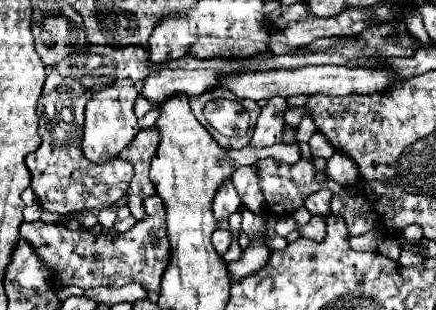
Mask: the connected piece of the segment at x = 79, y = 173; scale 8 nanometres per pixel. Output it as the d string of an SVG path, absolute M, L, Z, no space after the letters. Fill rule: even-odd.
M52 70L46 78L44 90L38 98L38 118L42 146L26 156L26 166L32 174L30 188L34 190L40 206L56 214L74 214L80 210L106 208L126 194L134 170L124 160L110 160L110 164L90 164L82 156L82 128L88 90L74 78L62 76Z

